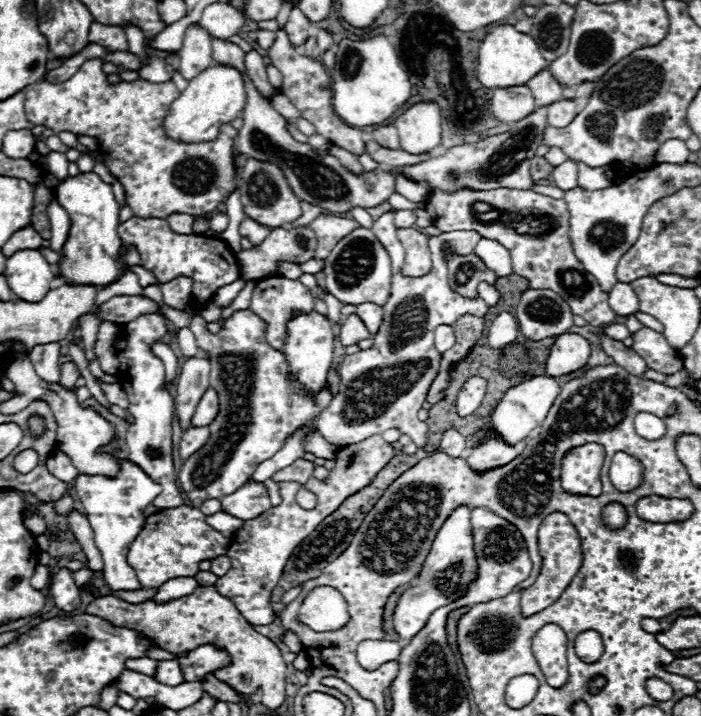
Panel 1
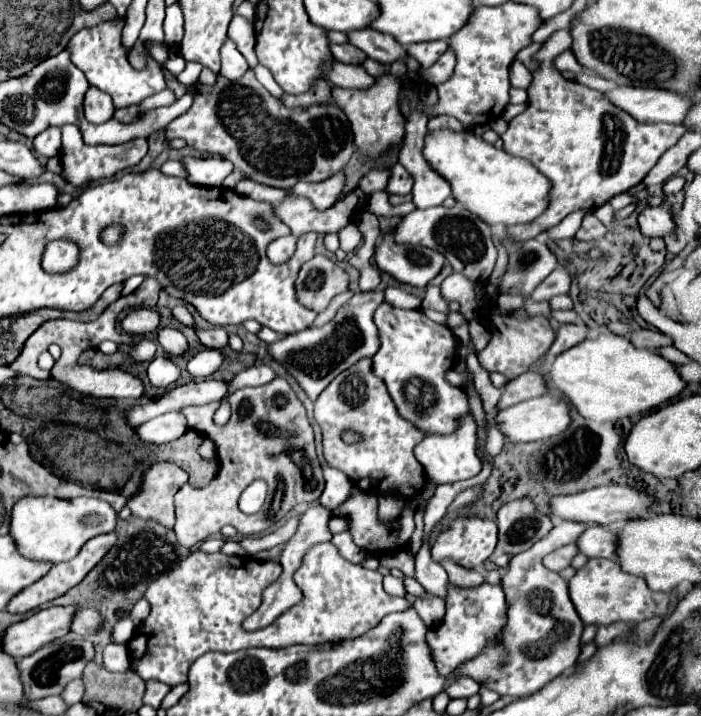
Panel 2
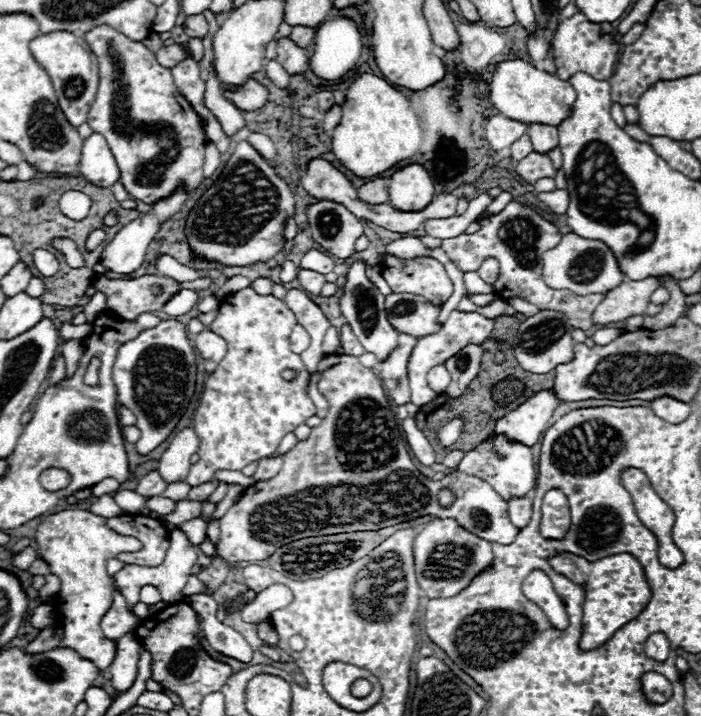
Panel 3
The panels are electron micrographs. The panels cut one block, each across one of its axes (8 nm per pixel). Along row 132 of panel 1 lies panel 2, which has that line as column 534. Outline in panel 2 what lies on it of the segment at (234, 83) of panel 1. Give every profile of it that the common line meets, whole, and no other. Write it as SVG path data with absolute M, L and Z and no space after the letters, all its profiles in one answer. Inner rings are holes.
M428 130L424 136L422 156L428 158L434 172L448 180L456 202L490 226L526 224L538 218L548 206L550 184L544 174L540 174L528 160L504 152L468 130Z

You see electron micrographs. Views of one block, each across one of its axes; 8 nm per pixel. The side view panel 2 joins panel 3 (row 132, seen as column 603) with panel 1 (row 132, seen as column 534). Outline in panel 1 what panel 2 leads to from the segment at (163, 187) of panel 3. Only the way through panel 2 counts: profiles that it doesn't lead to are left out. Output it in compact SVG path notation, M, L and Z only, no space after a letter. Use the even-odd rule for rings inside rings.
M92 58L62 84L40 82L30 86L24 102L28 122L46 126L56 134L72 132L98 138L98 152L110 174L124 186L126 202L134 216L168 218L176 212L204 216L216 210L238 182L232 164L236 130L222 126L216 140L200 144L176 142L164 132L164 116L180 96L176 86L172 82L152 84L142 78L110 84L102 66L102 58Z

